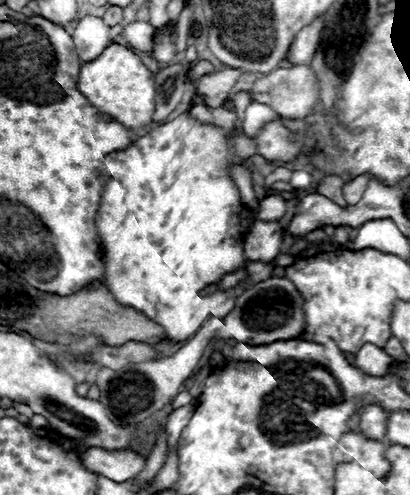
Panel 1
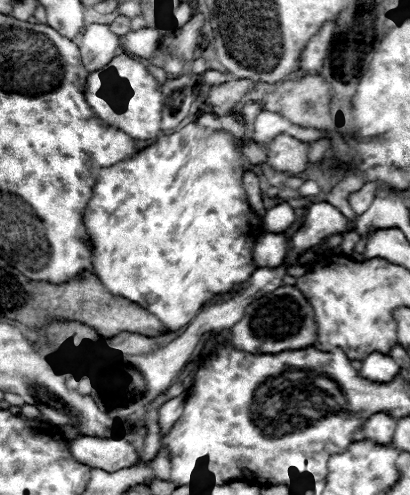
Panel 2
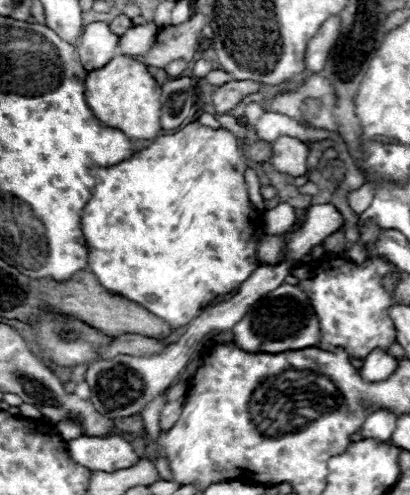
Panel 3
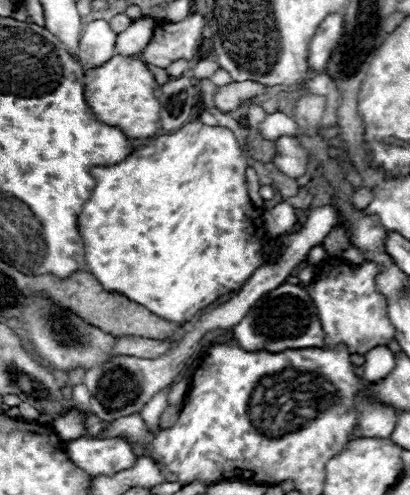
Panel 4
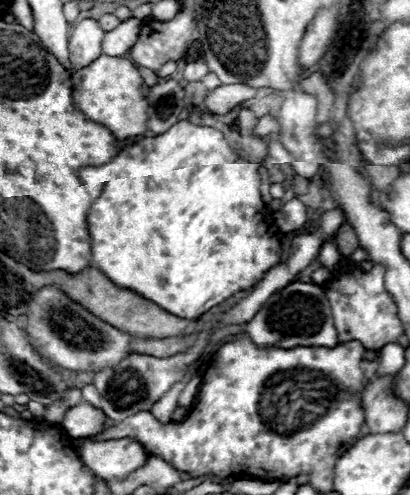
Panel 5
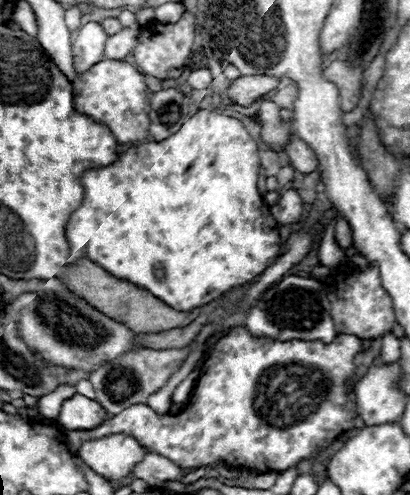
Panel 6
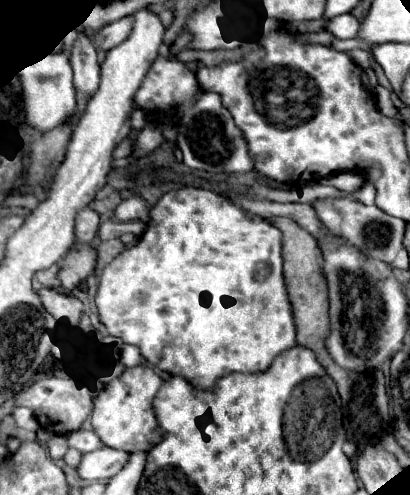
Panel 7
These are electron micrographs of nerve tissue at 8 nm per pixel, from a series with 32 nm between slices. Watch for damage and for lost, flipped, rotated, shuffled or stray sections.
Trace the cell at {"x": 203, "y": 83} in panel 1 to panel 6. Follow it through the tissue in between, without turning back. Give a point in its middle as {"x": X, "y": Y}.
{"x": 245, "y": 91}

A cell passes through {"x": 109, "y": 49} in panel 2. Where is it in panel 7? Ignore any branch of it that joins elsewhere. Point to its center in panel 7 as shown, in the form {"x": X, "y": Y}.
{"x": 101, "y": 464}

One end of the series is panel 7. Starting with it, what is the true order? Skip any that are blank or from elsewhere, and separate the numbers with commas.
7, 6, 5, 4, 3, 2, 1

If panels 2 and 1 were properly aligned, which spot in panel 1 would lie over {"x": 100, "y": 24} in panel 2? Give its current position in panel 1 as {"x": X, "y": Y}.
{"x": 93, "y": 15}

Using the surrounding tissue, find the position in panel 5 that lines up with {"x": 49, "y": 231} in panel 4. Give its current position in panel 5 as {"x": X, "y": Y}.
{"x": 60, "y": 229}

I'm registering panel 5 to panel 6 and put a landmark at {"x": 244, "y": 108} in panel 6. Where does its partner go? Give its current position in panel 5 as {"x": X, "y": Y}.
{"x": 225, "y": 118}

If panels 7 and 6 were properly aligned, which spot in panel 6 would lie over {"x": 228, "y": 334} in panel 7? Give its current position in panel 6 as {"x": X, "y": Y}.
{"x": 130, "y": 205}

